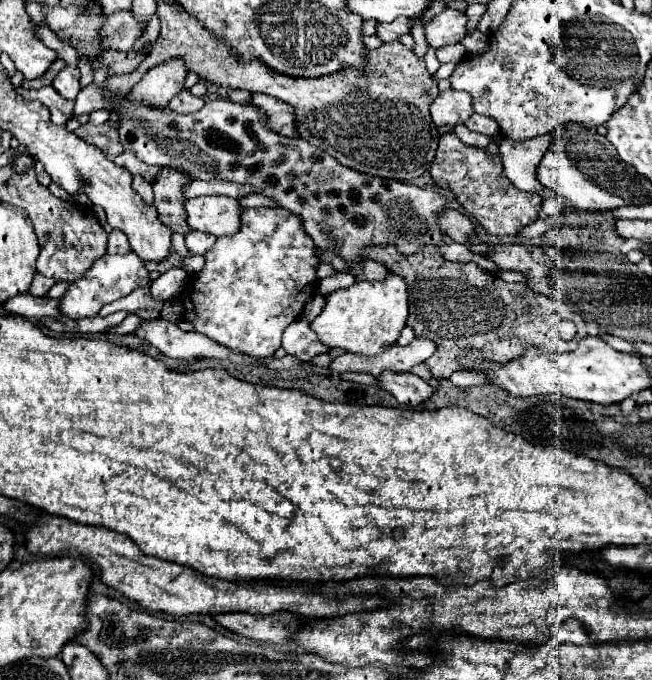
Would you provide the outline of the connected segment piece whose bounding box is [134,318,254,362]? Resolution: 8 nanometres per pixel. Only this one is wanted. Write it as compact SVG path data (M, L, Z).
M162 318L144 320L134 330L134 336L148 340L168 358L228 358L234 362L254 360L252 356L242 356L214 344L214 340L202 336L200 332L182 332L174 322Z

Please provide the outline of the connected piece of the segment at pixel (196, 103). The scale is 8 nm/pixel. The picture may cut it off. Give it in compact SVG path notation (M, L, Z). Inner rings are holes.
M184 90L184 92L180 92L170 104L170 110L174 110L174 112L182 112L182 114L190 114L190 112L198 112L202 106L204 106L204 100L202 98L196 98L196 96L192 96L188 90Z

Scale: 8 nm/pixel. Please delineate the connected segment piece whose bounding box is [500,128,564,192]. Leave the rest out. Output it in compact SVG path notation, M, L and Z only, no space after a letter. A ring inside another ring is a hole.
M558 128L546 136L538 136L538 138L524 140L524 142L512 142L512 140L506 140L504 136L500 136L500 156L502 156L506 176L520 190L540 192L542 186L538 184L536 168L546 152L546 148L554 140L558 140L562 134L564 134L562 128Z

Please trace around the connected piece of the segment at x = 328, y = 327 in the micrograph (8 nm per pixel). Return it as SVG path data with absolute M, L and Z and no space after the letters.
M388 272L386 280L382 282L360 282L326 296L320 316L312 322L312 330L330 348L344 348L362 356L378 356L386 344L394 344L398 340L400 330L406 326L406 316L406 282L394 272Z

